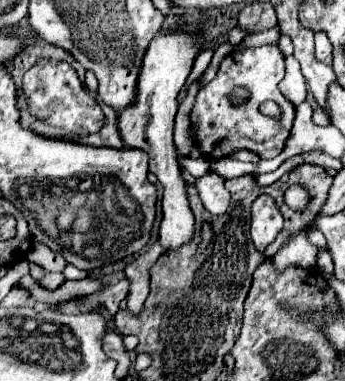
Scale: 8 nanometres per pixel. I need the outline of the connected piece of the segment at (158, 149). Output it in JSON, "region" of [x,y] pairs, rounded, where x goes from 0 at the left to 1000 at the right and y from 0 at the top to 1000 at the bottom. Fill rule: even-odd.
{"region":[[[470,84],[452,89],[423,126],[423,142],[412,152],[412,178],[394,215],[394,252],[365,289],[342,294],[342,346],[354,373],[371,388],[412,388],[435,404],[432,451],[455,462],[458,475],[475,491],[470,520],[470,588],[464,588],[464,640],[481,656],[510,656],[528,640],[539,640],[562,614],[562,567],[545,541],[539,514],[539,483],[522,467],[522,430],[504,404],[504,304],[516,289],[510,252],[522,231],[533,226],[562,152],[580,131],[580,115],[591,110],[586,94],[551,94],[533,84]]]}

